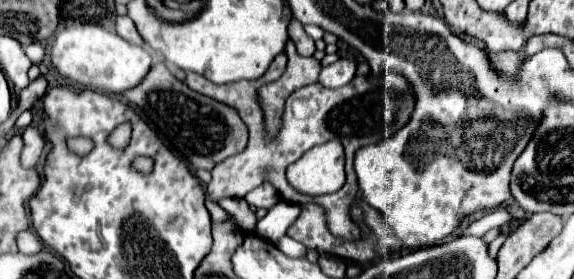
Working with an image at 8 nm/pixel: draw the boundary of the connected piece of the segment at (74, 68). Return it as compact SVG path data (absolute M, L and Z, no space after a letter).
M74 22L56 32L52 44L52 64L74 86L86 86L108 94L122 94L124 90L140 84L152 66L152 58L144 48L126 42L116 32L108 32L100 24Z

